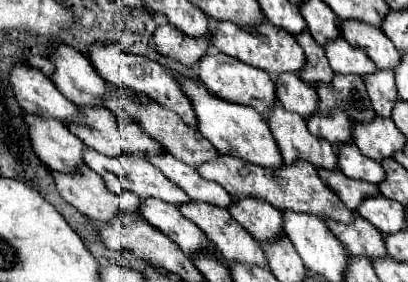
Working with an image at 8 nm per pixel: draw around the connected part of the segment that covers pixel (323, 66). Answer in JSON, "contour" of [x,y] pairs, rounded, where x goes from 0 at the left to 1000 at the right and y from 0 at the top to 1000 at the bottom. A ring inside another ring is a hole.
{"contour":[[[748,103],[748,117],[738,117],[738,131],[723,131],[728,152],[743,167],[752,223],[748,245],[738,245],[738,259],[728,259],[748,294],[772,301],[777,287],[792,294],[811,294],[816,280],[816,245],[806,238],[806,216],[797,202],[797,181],[767,145],[767,131],[757,131],[757,110]]]}

